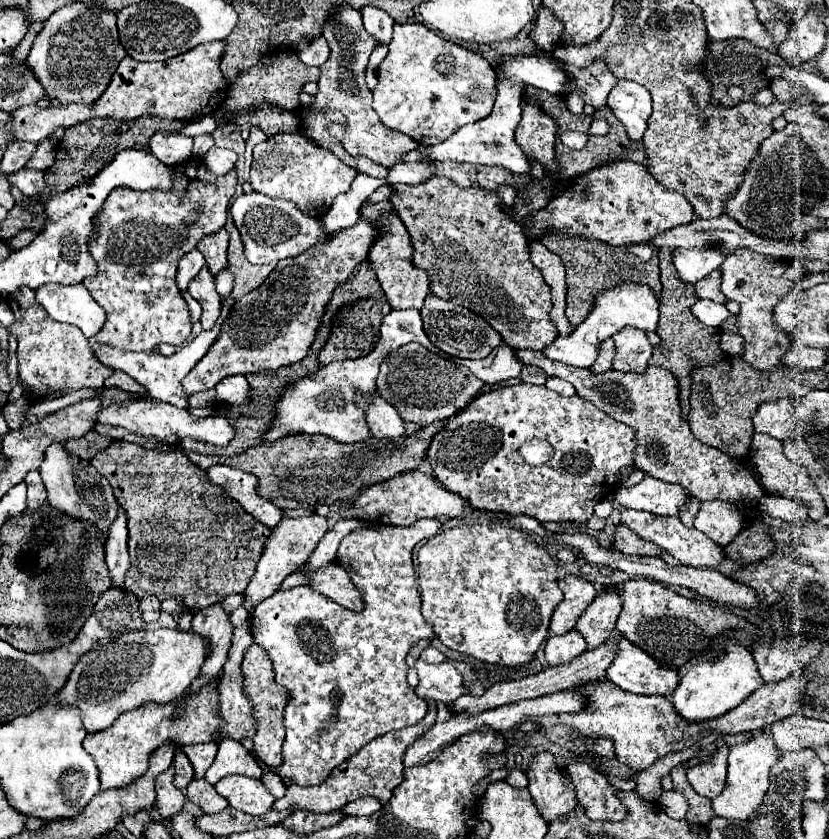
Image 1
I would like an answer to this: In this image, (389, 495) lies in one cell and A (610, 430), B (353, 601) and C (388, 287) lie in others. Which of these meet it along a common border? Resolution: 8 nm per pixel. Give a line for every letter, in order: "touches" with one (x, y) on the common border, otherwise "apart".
A: touches (456, 493)
B: apart
C: apart

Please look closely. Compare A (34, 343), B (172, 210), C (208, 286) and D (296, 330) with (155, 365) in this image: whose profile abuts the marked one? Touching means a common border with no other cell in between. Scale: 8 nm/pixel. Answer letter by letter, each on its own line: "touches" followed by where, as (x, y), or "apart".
A: touches (104, 364)
B: touches (137, 351)
C: touches (213, 327)
D: touches (206, 352)

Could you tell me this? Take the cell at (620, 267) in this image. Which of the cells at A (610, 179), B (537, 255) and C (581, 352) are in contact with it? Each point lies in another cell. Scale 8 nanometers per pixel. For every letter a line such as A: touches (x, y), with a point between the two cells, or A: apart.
A: touches (580, 235)
B: touches (565, 279)
C: touches (613, 287)

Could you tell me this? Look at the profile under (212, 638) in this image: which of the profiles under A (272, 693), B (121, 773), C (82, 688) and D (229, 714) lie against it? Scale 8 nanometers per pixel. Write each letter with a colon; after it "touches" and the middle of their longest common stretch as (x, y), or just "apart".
A: apart
B: touches (200, 689)
C: touches (201, 663)
D: touches (227, 653)

